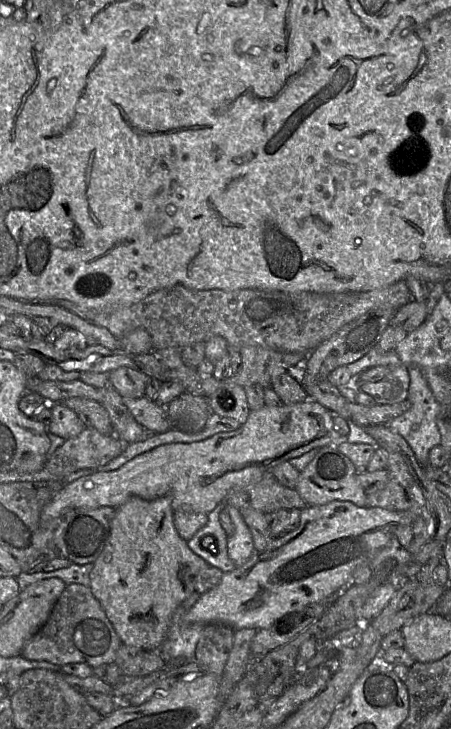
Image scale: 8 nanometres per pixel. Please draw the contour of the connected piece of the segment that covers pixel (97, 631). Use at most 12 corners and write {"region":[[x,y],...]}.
{"region":[[71,583],[20,656],[115,663],[121,640],[100,602]]}

